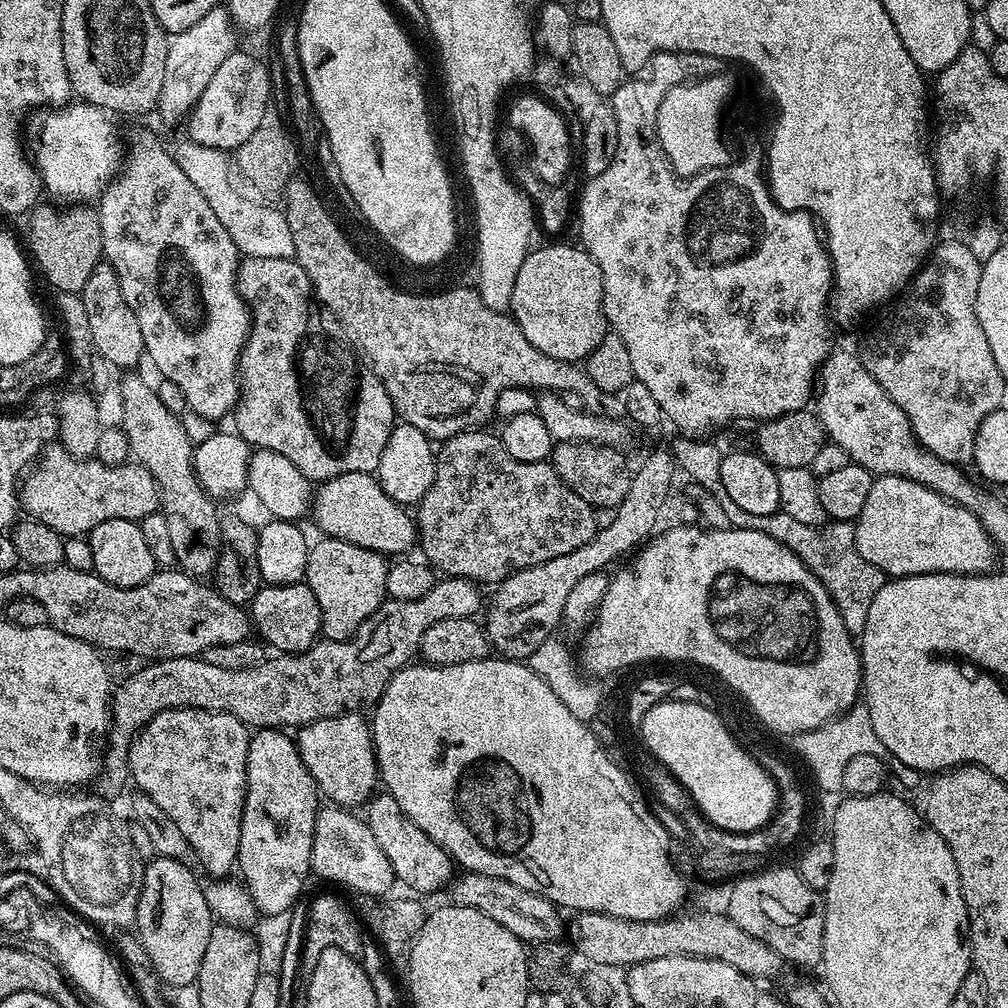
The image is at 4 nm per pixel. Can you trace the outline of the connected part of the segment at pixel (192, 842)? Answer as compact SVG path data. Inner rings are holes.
M171 708L159 712L128 747L131 783L166 810L186 834L192 856L200 859L212 878L227 877L240 858L249 739L248 725L234 714Z

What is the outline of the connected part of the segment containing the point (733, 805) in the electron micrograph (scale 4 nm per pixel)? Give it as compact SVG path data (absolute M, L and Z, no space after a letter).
M669 698L656 703L638 724L644 735L643 747L679 780L704 819L728 832L757 831L767 824L777 808L776 784L755 755L742 748L728 725L702 704Z

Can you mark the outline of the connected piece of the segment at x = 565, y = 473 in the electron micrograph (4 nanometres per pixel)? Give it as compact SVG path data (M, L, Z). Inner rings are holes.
M562 441L553 447L550 463L556 469L558 478L562 478L562 482L566 482L566 486L570 486L570 490L574 490L574 494L578 494L578 498L582 498L597 510L603 510L603 508L614 510L622 502L622 498L626 498L626 490L630 490L632 481L633 469L628 468L628 460L623 456L624 454L621 449L607 448L605 444Z

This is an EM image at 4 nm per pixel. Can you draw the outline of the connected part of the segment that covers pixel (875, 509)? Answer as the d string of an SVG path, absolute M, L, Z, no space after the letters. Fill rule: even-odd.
M875 477L870 486L870 495L866 497L866 506L862 506L862 514L854 523L858 554L862 554L866 562L878 566L878 570L882 570L888 578L917 576L931 572L983 576L997 567L998 549L989 539L980 520L972 512L910 478Z

